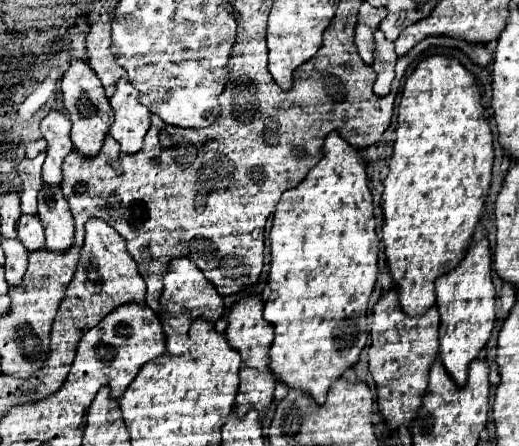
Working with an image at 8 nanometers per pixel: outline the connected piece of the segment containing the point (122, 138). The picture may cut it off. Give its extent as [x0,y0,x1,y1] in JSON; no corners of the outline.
[109,79,151,153]

